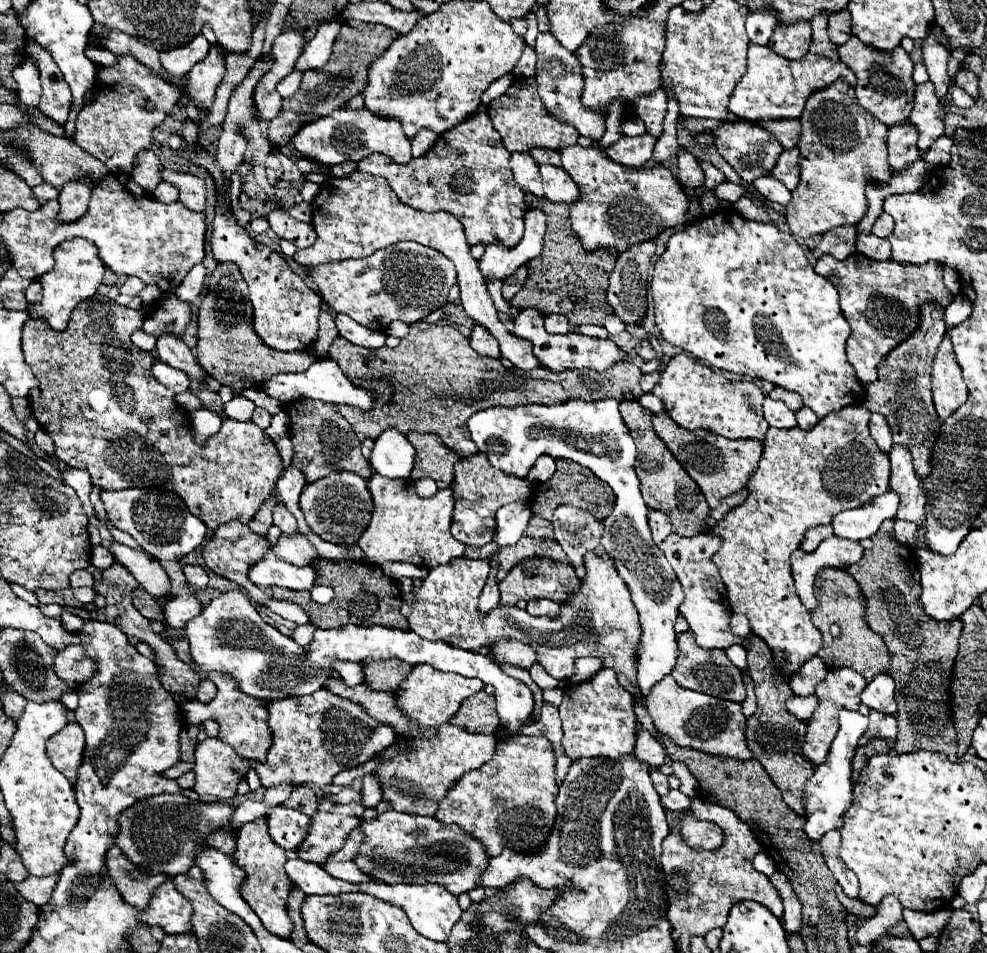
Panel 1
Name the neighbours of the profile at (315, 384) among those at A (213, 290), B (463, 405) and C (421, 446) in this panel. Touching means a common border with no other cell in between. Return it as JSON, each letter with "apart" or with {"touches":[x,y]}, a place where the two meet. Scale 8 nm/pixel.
{"A":{"touches":[288,372]},"B":{"touches":[358,386]},"C":"apart"}

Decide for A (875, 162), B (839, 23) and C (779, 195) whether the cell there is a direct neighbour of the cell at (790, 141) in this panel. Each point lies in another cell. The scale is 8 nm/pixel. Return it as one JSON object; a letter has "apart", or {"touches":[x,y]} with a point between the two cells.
{"A":{"touches":[799,132]},"B":"apart","C":"apart"}

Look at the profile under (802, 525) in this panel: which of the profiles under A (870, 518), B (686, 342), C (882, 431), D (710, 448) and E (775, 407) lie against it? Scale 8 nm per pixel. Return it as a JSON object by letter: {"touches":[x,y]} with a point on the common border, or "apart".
{"A":{"touches":[859,506]},"B":{"touches":[840,409]},"C":{"touches":[873,438]},"D":{"touches":[757,465]},"E":{"touches":[783,427]}}

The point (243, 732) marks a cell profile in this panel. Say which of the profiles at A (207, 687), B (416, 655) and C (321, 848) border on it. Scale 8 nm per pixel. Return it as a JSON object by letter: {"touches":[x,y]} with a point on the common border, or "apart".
{"A":{"touches":[215,694]},"B":{"touches":[221,672]},"C":"apart"}

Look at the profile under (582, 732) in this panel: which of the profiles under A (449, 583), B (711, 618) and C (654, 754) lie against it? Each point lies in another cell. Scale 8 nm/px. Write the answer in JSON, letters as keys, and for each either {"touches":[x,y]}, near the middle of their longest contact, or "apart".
{"A":{"touches":[618,681]},"B":"apart","C":{"touches":[636,740]}}

